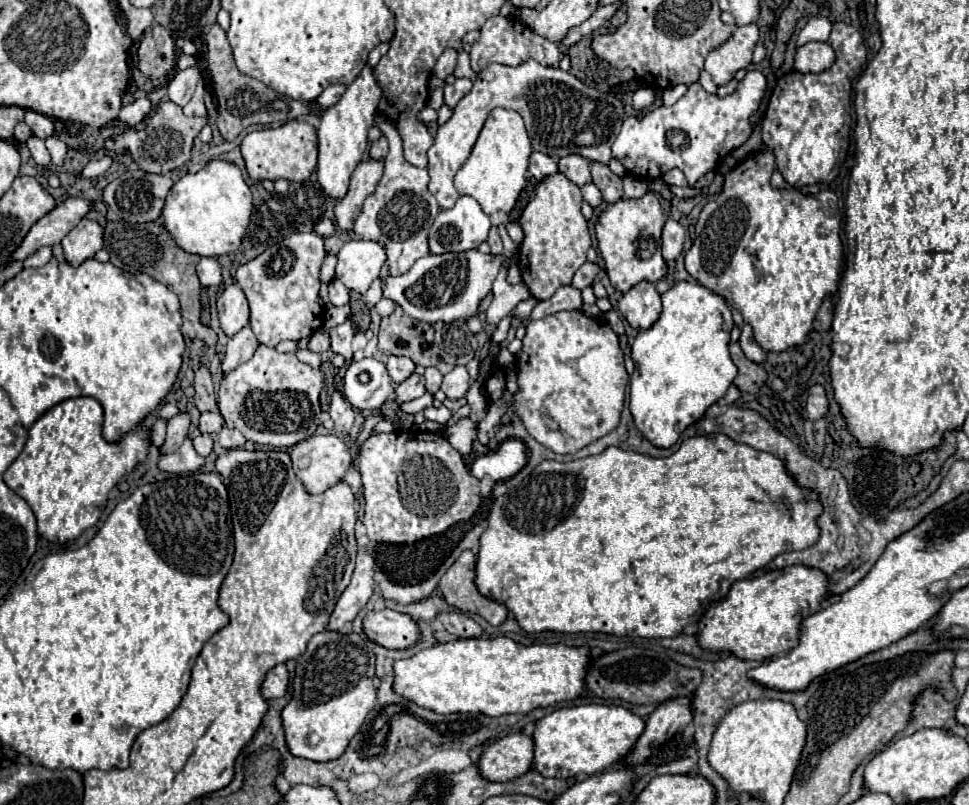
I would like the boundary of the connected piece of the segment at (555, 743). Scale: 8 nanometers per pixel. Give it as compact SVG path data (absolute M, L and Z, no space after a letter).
M583 704L559 708L535 724L533 770L547 778L575 778L579 774L593 776L613 768L641 736L645 722L633 712L605 704Z

